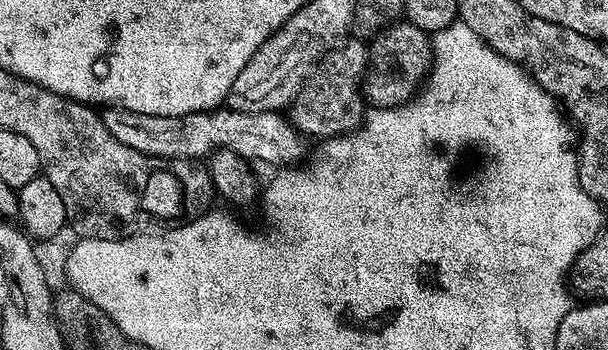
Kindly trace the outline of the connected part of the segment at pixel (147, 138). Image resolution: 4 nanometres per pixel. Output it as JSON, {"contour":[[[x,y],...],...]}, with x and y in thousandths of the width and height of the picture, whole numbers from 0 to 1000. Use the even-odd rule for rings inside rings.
{"contour":[[[363,303],[347,320],[321,320],[304,331],[248,331],[209,320],[204,309],[179,306],[174,320],[178,369],[191,394],[220,429],[242,446],[278,451],[276,446],[336,446],[347,423],[377,423],[377,437],[401,449],[403,460],[436,457],[438,466],[479,471],[493,449],[495,380],[480,363],[461,320],[385,320],[373,303]]]}

